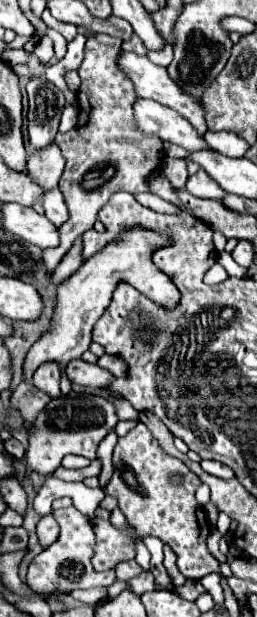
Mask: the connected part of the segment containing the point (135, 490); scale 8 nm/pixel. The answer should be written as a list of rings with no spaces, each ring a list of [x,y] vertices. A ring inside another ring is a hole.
[[[137,423],[125,437],[121,437],[113,451],[115,471],[103,491],[119,501],[119,509],[125,513],[129,525],[135,527],[137,535],[155,535],[167,543],[177,555],[177,567],[187,579],[201,579],[211,571],[219,571],[219,561],[207,551],[209,523],[201,505],[195,501],[195,489],[201,485],[201,479],[185,467],[177,457],[171,457],[161,451],[153,435],[143,423]],[[179,471],[185,475],[185,483],[179,489],[173,489],[169,475]]]

